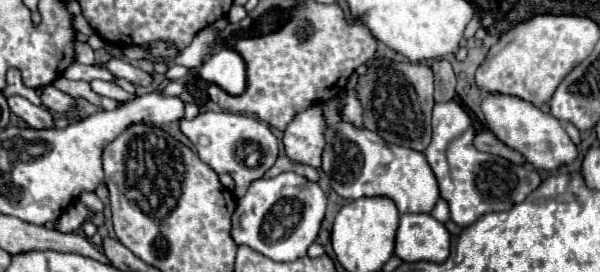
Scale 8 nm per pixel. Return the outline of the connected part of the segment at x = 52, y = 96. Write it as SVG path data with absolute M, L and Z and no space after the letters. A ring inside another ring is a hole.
M49 84L41 90L41 102L51 112L65 112L65 110L73 108L73 98L63 94L61 90L57 90L53 84Z

